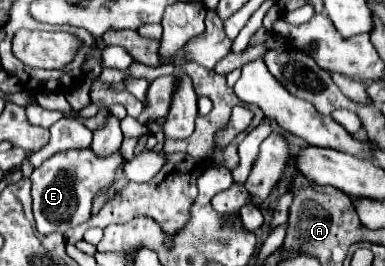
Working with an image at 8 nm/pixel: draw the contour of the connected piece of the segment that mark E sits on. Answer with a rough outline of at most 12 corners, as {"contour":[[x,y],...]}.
{"contour":[[91,147],[59,151],[31,173],[41,235],[91,217],[123,167]]}

